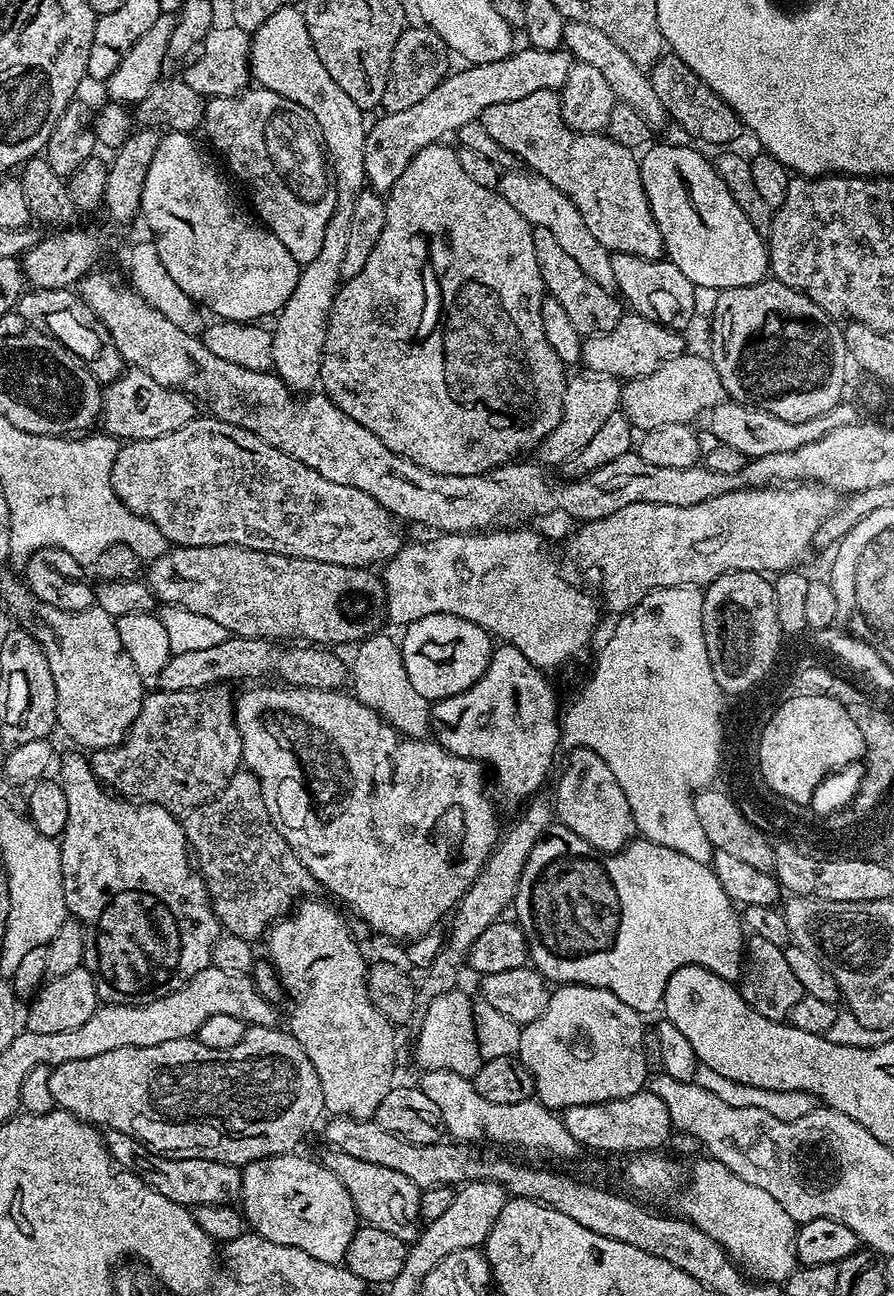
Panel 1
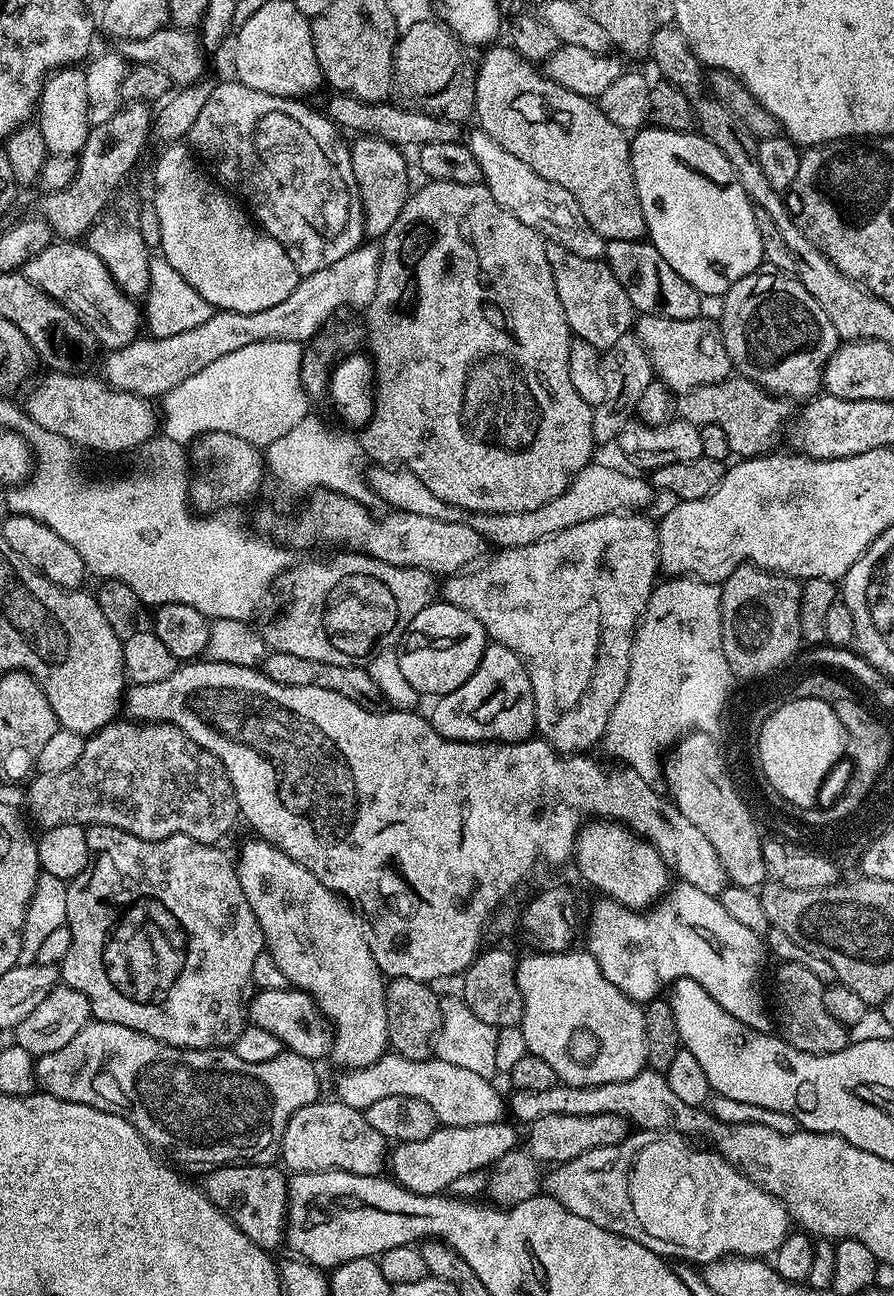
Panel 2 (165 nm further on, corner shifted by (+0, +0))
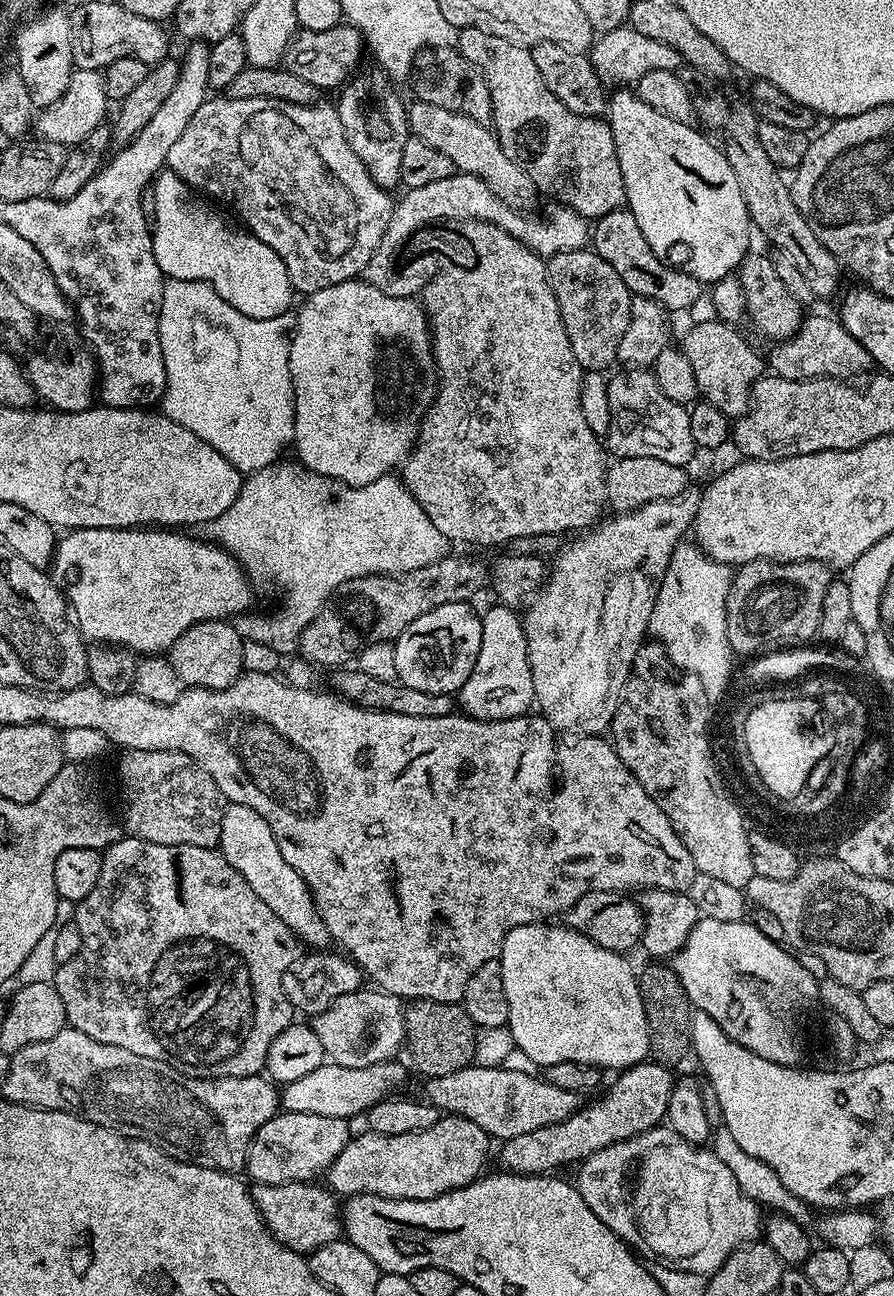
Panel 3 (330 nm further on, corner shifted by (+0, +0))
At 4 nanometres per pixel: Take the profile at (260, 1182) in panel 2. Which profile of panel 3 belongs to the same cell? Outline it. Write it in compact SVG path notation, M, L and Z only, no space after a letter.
M291 1180L285 1184L256 1184L251 1189L252 1201L256 1210L268 1227L268 1233L282 1246L301 1254L307 1254L326 1246L342 1236L342 1204L335 1192L316 1182Z

